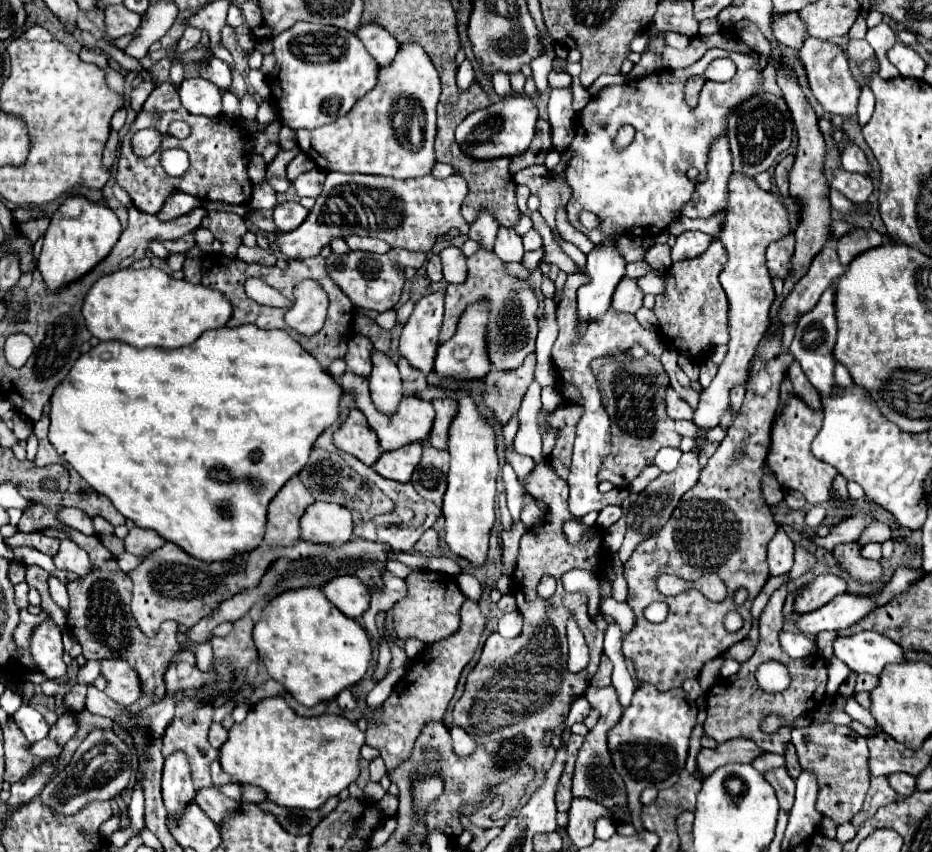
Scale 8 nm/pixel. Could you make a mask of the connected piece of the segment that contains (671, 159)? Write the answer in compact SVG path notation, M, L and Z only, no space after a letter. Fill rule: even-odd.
M712 48L708 50L698 62L694 62L688 68L682 70L658 70L652 72L644 78L630 78L620 86L606 86L604 90L598 92L596 98L592 98L582 112L578 114L578 128L572 138L570 148L574 150L570 164L566 166L566 182L572 190L572 196L568 200L568 220L574 228L578 228L582 234L586 234L594 244L600 244L604 238L616 234L616 236L638 236L638 238L654 238L662 234L672 220L680 216L680 210L684 204L692 202L692 196L696 192L696 182L690 182L686 172L688 168L696 166L700 170L698 182L706 178L706 162L708 162L708 146L712 146L712 138L718 138L720 134L728 136L728 114L736 110L742 102L748 98L754 98L764 90L764 76L762 76L762 66L760 66L760 54L758 52L728 52L722 48ZM716 58L728 58L736 64L736 76L728 82L714 82L706 80L698 98L698 106L692 108L688 106L684 98L684 88L688 78L696 74L704 74L708 64ZM630 124L636 130L636 136L630 146L618 150L614 144L614 136L620 126ZM582 210L594 212L600 216L602 226L598 230L588 230L580 224L578 214Z

